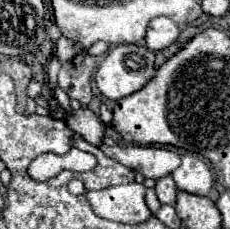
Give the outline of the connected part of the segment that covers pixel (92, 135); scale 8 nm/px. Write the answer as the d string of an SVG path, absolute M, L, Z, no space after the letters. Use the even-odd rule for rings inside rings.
M82 107L80 110L72 112L72 116L66 118L66 126L90 144L98 146L103 142L102 130L104 130L104 124L98 122L95 114L88 107ZM99 126L102 128L100 132Z

